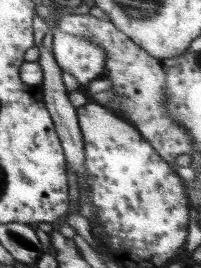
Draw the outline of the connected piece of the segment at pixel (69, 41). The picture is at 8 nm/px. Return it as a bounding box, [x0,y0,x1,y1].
[54,29,107,85]

